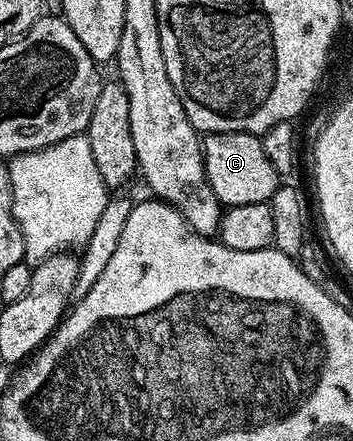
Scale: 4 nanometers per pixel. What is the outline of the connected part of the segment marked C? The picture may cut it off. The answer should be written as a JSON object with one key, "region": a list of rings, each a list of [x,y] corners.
{"region":[[[213,131],[203,136],[202,142],[204,175],[210,189],[214,189],[216,200],[225,208],[269,202],[276,188],[281,186],[280,174],[270,165],[261,136],[241,131]]]}

